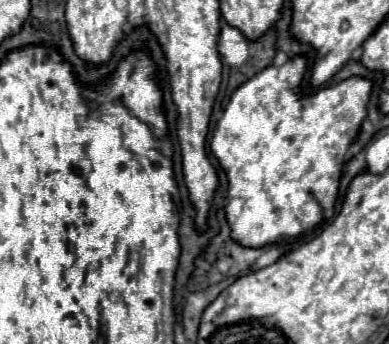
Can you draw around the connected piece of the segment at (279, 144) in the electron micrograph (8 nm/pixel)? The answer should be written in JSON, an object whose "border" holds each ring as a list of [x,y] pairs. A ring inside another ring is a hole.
{"border":[[[294,57],[280,67],[266,67],[264,71],[242,83],[232,93],[224,115],[220,117],[212,133],[210,149],[228,177],[228,203],[224,207],[224,213],[230,225],[230,237],[242,247],[258,249],[262,245],[280,243],[332,221],[338,181],[346,165],[344,155],[352,145],[354,137],[358,135],[362,119],[366,117],[372,81],[362,77],[350,77],[342,83],[304,97],[298,93],[304,71],[306,59]],[[316,203],[322,209],[322,217],[316,217]]]}

